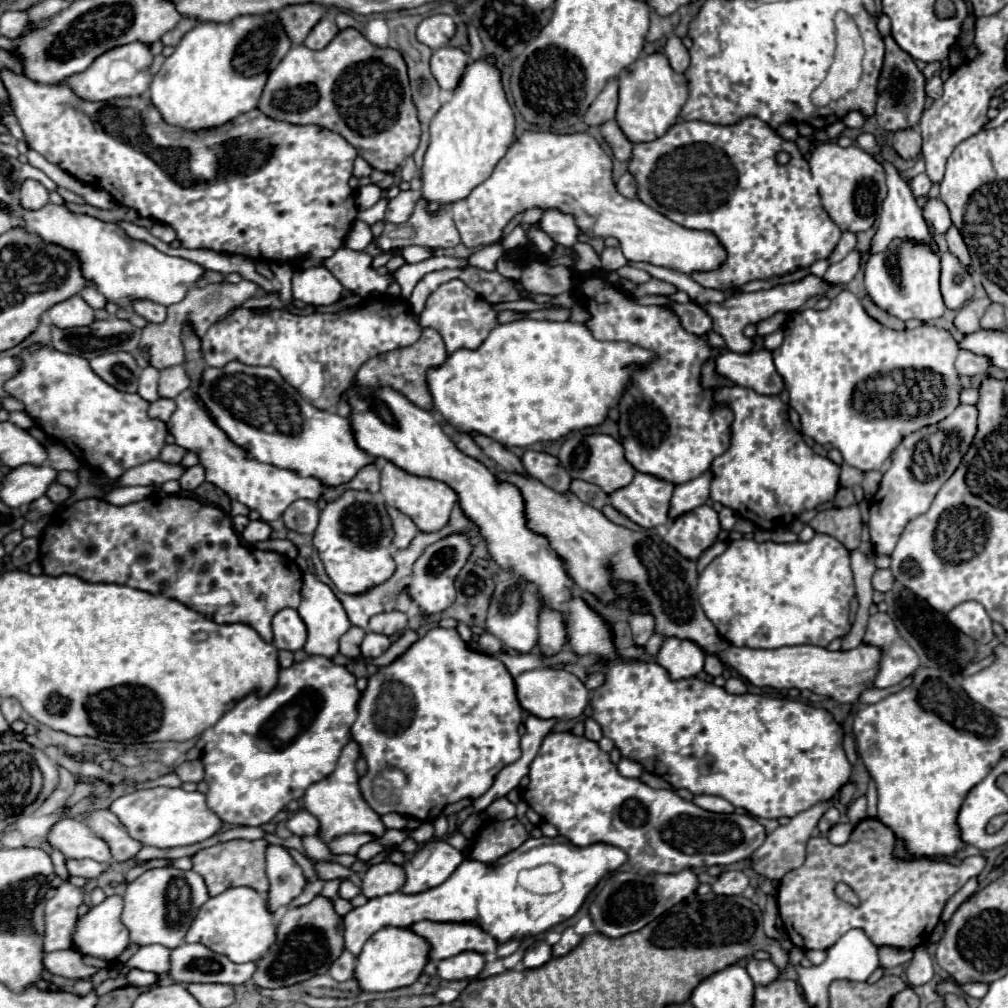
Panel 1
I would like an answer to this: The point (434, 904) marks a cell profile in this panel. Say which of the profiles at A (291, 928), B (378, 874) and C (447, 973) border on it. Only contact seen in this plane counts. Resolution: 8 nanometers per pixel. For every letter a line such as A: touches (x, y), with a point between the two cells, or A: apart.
A: touches (344, 932)
B: touches (384, 894)
C: apart

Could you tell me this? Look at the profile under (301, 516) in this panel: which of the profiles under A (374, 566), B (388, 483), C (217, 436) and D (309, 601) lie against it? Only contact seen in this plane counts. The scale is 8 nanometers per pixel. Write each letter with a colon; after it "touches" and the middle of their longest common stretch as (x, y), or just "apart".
A: touches (317, 523)
B: apart
C: touches (294, 501)
D: apart

